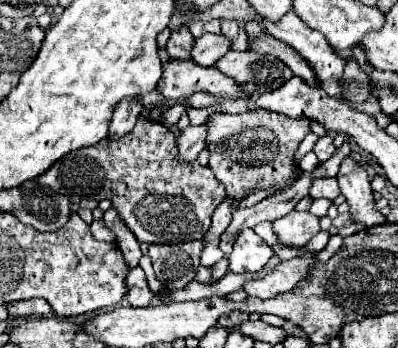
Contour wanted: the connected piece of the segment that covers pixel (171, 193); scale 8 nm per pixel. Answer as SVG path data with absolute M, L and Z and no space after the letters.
M139 117L131 133L119 139L103 139L99 145L83 147L65 155L37 181L41 185L51 187L57 193L67 195L71 203L81 203L83 199L109 199L113 207L119 211L121 219L127 223L127 227L135 233L139 243L173 245L203 239L211 225L211 215L215 207L227 197L227 193L225 187L217 183L217 177L213 175L213 171L209 171L209 167L201 167L197 161L181 163L177 159L177 145L173 139L173 133L163 123Z

